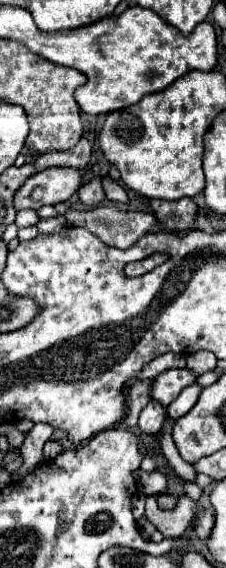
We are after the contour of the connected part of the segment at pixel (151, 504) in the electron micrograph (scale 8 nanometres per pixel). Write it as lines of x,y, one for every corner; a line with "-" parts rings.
181,494
177,496
177,504
173,510
159,510
155,496
147,496
145,514
165,538
175,538
183,536
185,530
193,524
197,516
197,502
187,494

